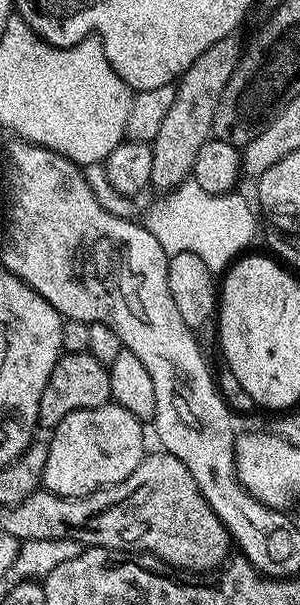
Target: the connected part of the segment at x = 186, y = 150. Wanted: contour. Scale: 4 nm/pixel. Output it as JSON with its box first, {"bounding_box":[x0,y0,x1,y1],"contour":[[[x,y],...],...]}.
{"bounding_box":[150,33,244,193],"contour":[[[235,33],[224,37],[224,41],[216,41],[209,49],[204,49],[190,68],[182,74],[174,88],[172,109],[168,109],[164,121],[160,124],[160,133],[156,133],[153,141],[152,177],[150,187],[165,193],[187,182],[194,174],[196,153],[200,153],[200,145],[204,145],[214,134],[214,118],[220,106],[220,97],[224,97],[224,85],[232,77],[238,67],[244,50],[241,34]]]}

